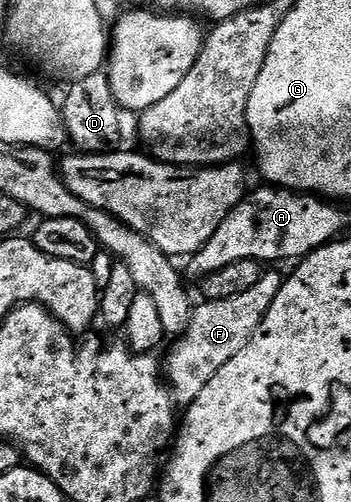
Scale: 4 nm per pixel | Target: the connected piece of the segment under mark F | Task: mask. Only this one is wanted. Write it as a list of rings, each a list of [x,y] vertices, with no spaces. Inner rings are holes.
[[[268,271],[262,279],[258,279],[258,283],[254,283],[254,287],[250,287],[250,291],[242,291],[242,295],[234,295],[234,299],[205,300],[204,305],[197,304],[193,308],[192,318],[186,331],[175,338],[176,346],[169,351],[168,361],[166,357],[166,380],[173,398],[181,406],[187,407],[194,399],[198,399],[198,395],[202,395],[202,387],[206,387],[206,383],[210,383],[210,379],[214,379],[214,375],[218,375],[218,371],[222,371],[222,367],[226,367],[226,363],[230,363],[230,359],[234,359],[234,355],[238,355],[238,351],[242,351],[242,347],[250,343],[266,311],[270,311],[270,303],[274,303],[283,282],[284,277],[281,274]]]

